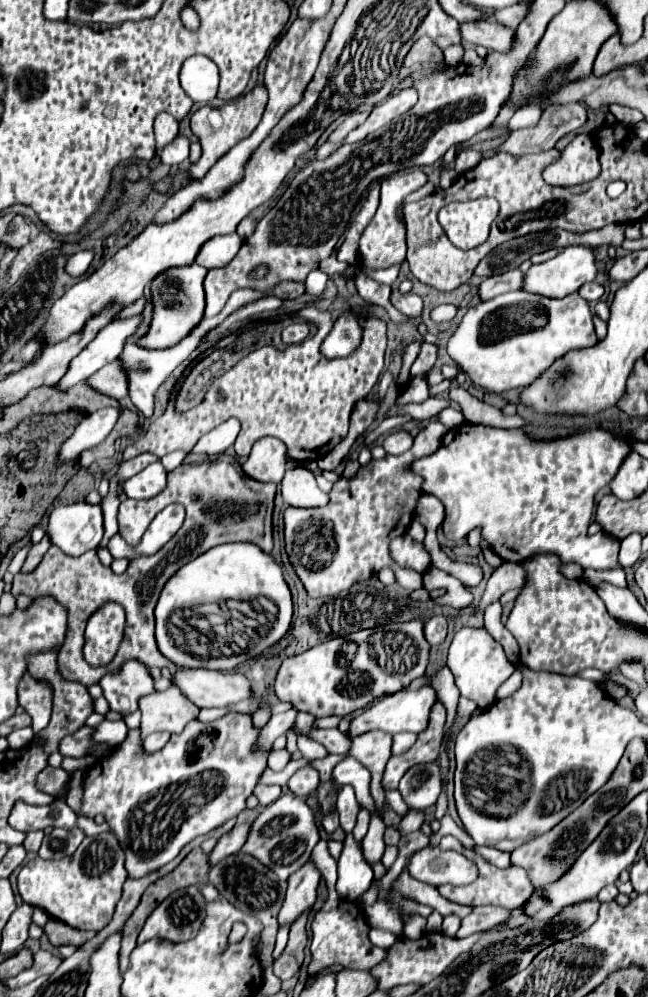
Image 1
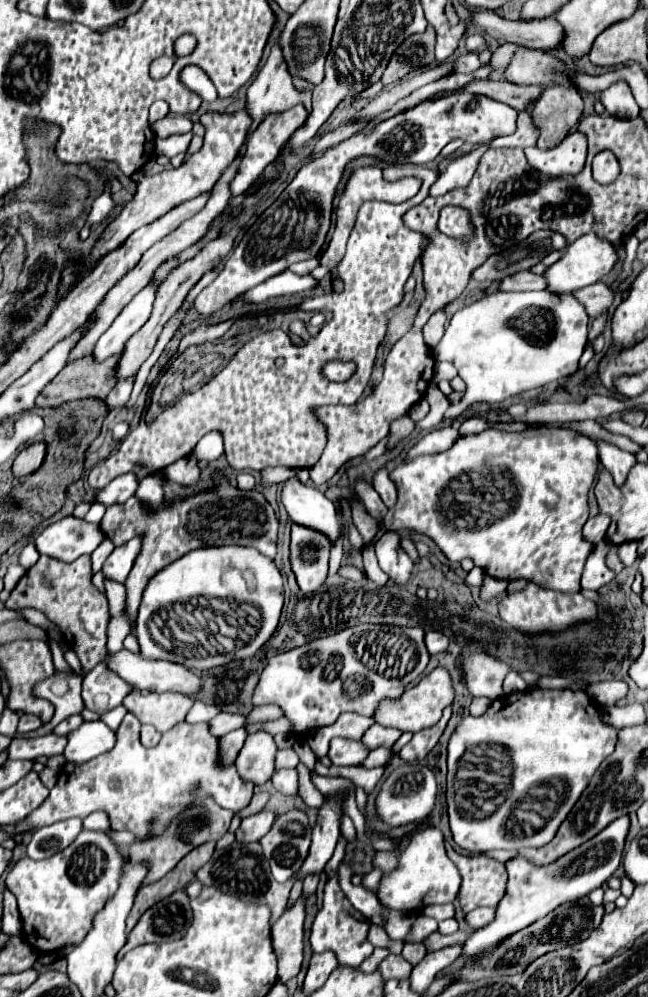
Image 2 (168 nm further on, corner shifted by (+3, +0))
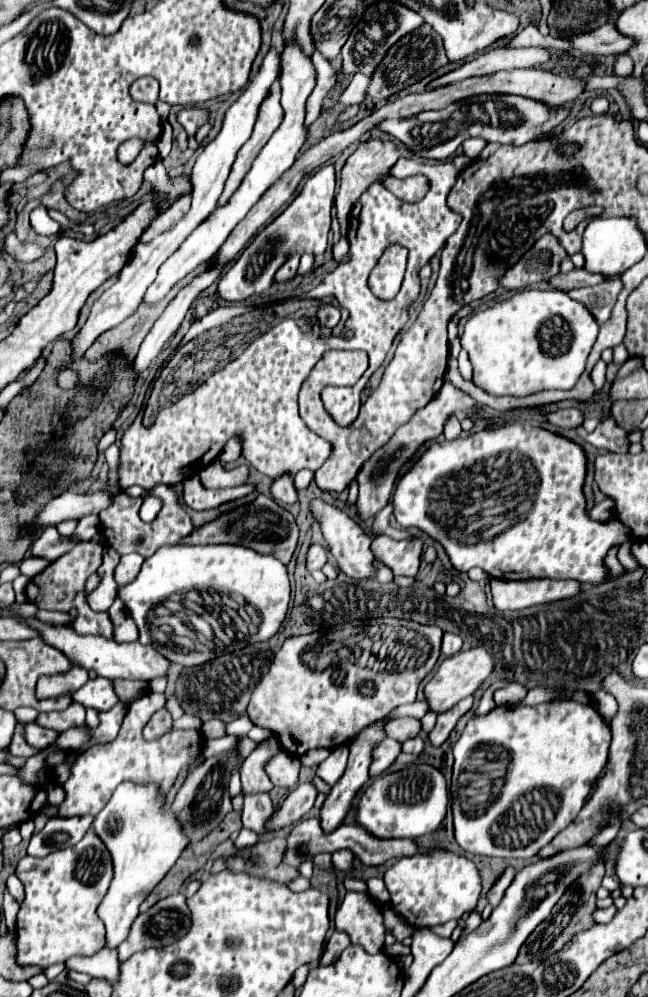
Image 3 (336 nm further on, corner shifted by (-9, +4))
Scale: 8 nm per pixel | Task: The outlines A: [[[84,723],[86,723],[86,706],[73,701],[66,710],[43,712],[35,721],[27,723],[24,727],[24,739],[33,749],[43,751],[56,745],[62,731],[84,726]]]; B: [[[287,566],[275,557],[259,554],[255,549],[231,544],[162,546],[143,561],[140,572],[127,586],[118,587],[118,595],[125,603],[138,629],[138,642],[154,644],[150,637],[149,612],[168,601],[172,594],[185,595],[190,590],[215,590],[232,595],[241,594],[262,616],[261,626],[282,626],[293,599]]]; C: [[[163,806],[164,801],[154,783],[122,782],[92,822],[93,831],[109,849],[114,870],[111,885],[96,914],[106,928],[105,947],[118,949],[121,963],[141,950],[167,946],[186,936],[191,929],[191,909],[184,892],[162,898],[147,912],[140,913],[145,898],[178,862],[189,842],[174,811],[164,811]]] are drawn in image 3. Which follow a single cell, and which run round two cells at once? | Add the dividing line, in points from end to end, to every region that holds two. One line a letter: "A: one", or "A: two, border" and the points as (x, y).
A: two, border (34, 721), (43, 727), (55, 729), (59, 733)
B: one
C: two, border (140, 913), (132, 922), (126, 938), (118, 948)

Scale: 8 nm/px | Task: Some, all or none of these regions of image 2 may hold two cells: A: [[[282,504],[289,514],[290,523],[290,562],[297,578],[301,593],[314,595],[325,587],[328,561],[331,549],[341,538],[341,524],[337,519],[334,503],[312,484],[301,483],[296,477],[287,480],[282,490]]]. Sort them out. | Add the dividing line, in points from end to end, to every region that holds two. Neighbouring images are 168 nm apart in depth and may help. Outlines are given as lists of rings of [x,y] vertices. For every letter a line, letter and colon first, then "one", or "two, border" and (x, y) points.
A: two, border (292, 524), (303, 525), (322, 533), (329, 541), (331, 547)

